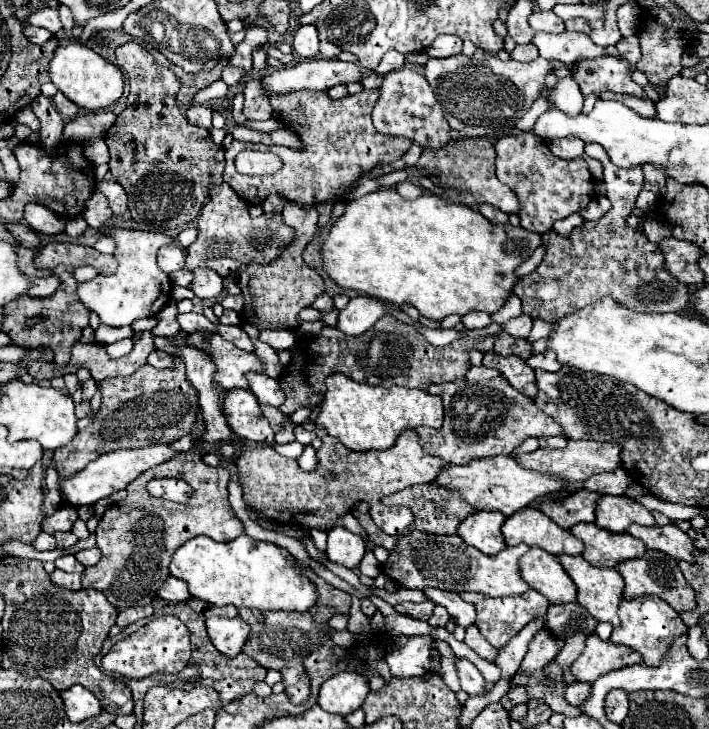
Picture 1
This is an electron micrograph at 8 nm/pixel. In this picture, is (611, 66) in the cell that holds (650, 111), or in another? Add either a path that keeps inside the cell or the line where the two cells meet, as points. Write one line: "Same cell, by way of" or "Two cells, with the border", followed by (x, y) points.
Two cells, with the border (598, 97), (599, 95), (602, 95), (604, 92), (607, 91), (629, 94), (637, 97), (644, 97)

